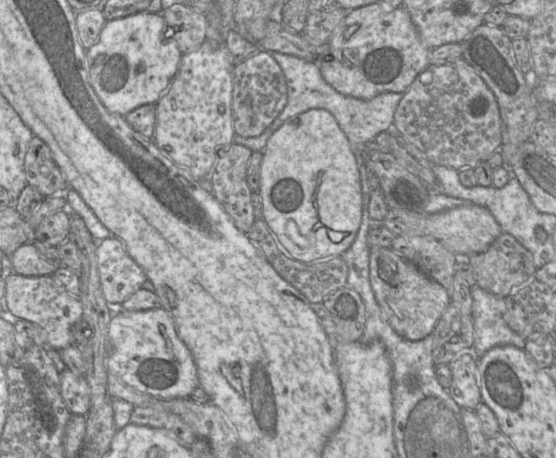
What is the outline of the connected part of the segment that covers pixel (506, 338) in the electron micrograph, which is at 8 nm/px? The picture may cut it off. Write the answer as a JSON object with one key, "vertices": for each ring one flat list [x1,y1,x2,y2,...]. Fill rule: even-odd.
{"vertices":[[473,286,471,296,474,322,473,354,479,359,490,349,504,345,524,349,527,341,505,322,505,299,478,286]]}

